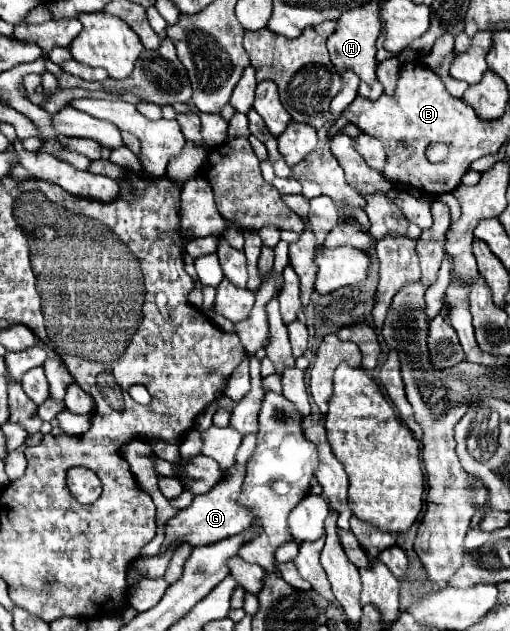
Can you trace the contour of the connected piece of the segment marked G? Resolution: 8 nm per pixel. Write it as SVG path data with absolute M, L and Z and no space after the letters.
M233 465L233 467L229 467L225 471L225 479L221 479L209 493L195 495L193 503L187 509L179 511L179 515L175 515L167 523L165 541L163 541L161 553L171 543L183 543L183 541L187 541L189 545L197 547L197 545L209 545L209 543L215 543L215 541L221 541L221 539L227 539L231 535L237 535L237 533L245 531L251 525L251 521L253 521L253 511L245 509L243 505L239 505L235 501L235 497L241 491L243 477L245 477L245 467Z

